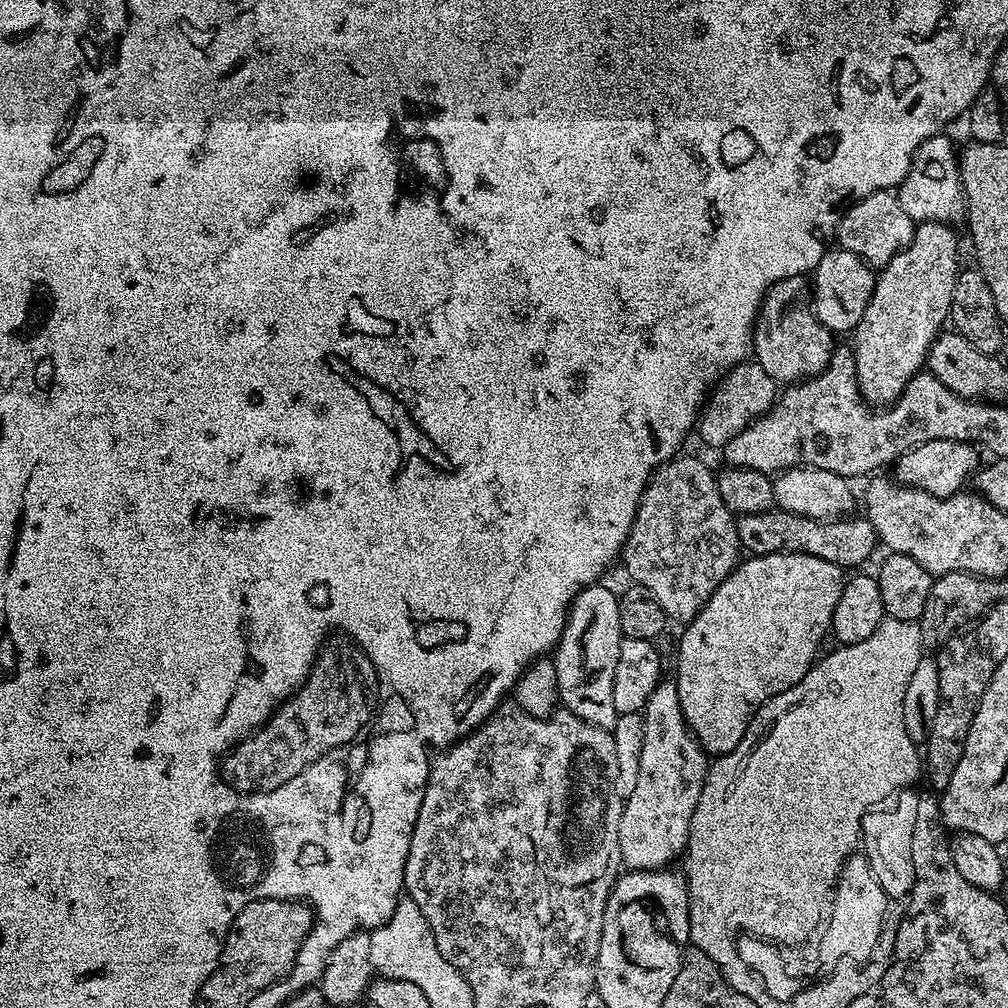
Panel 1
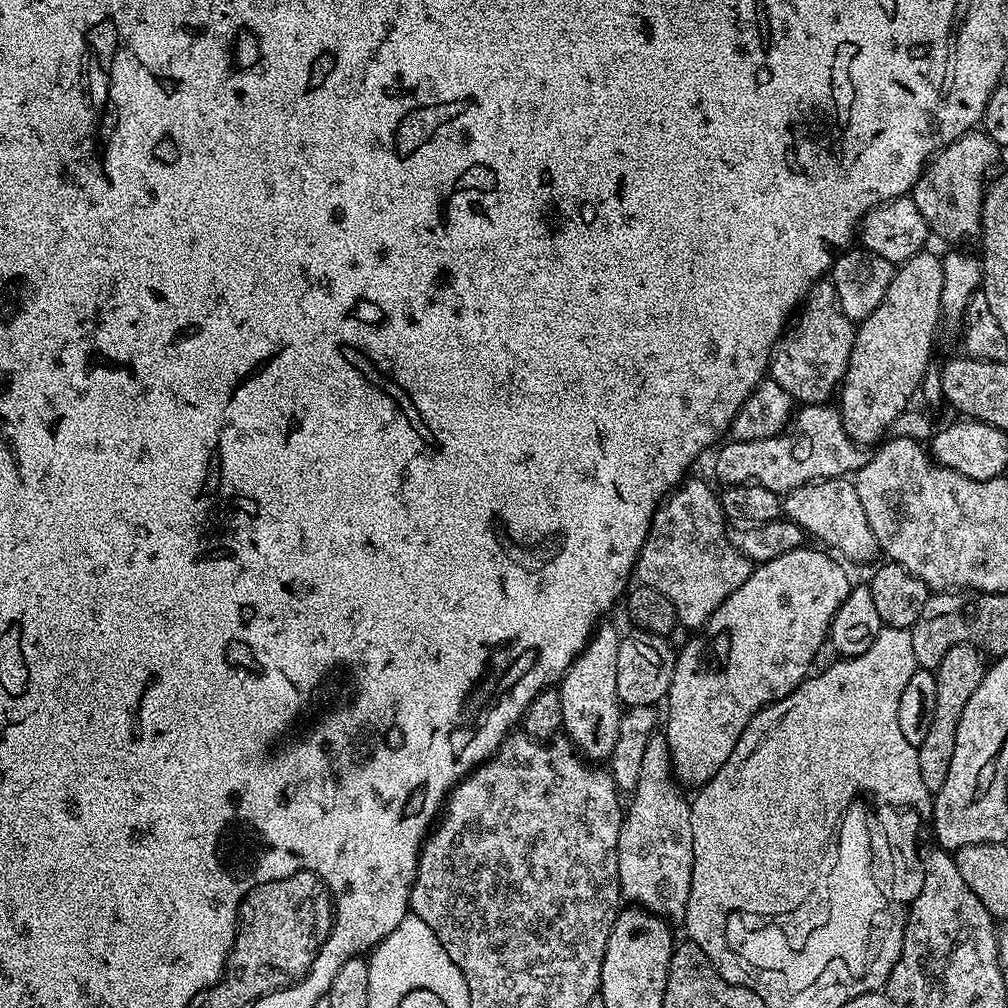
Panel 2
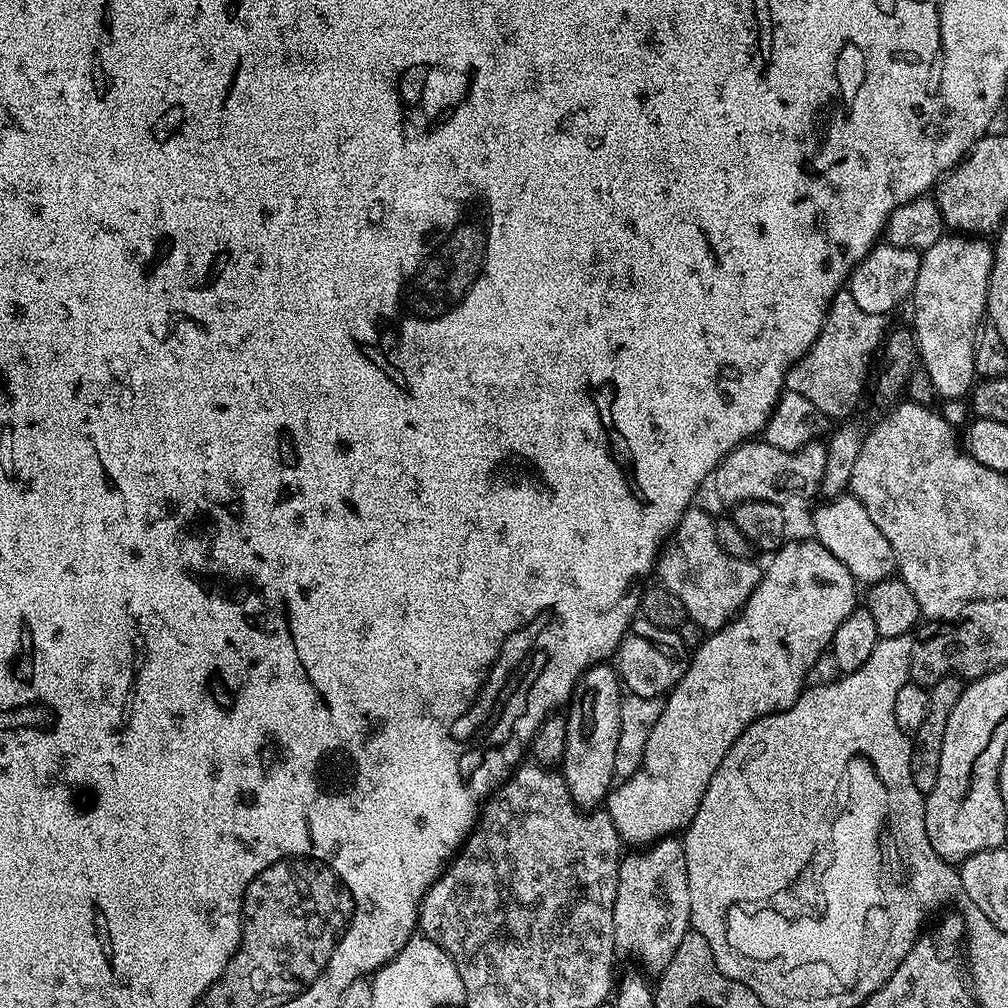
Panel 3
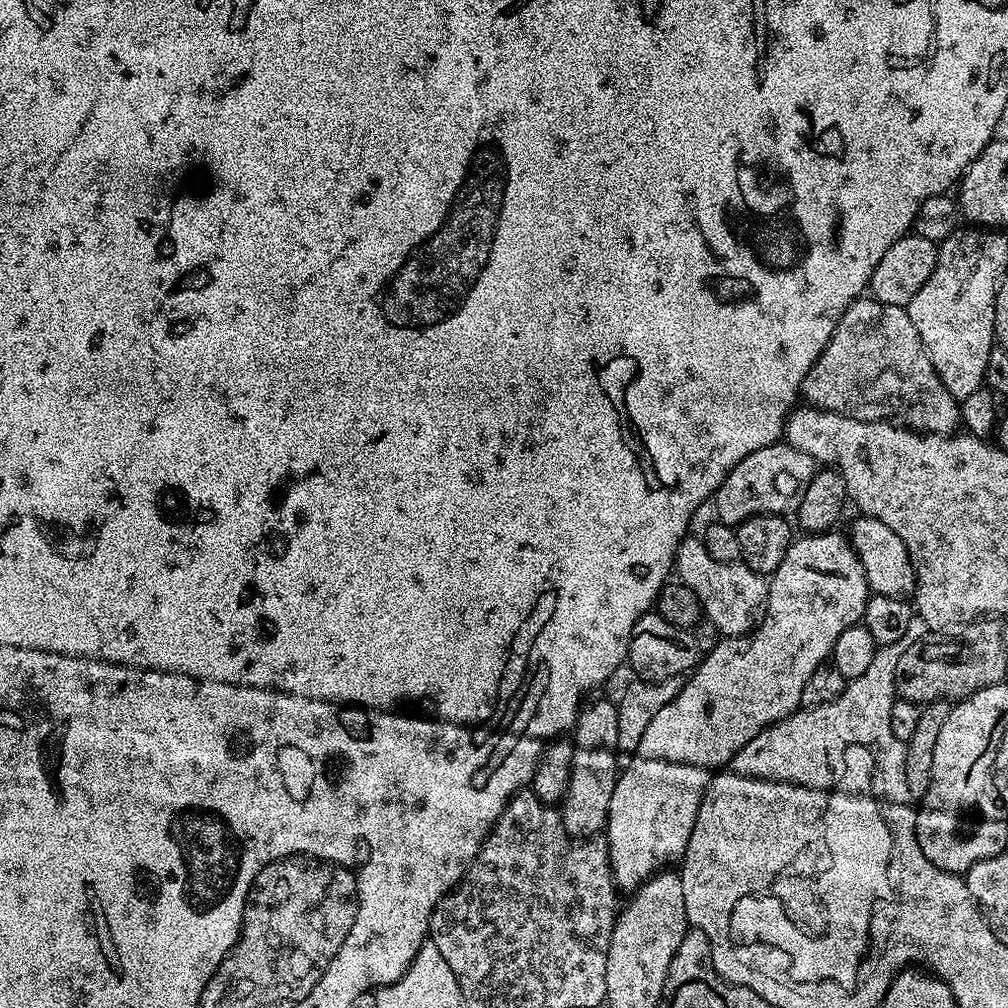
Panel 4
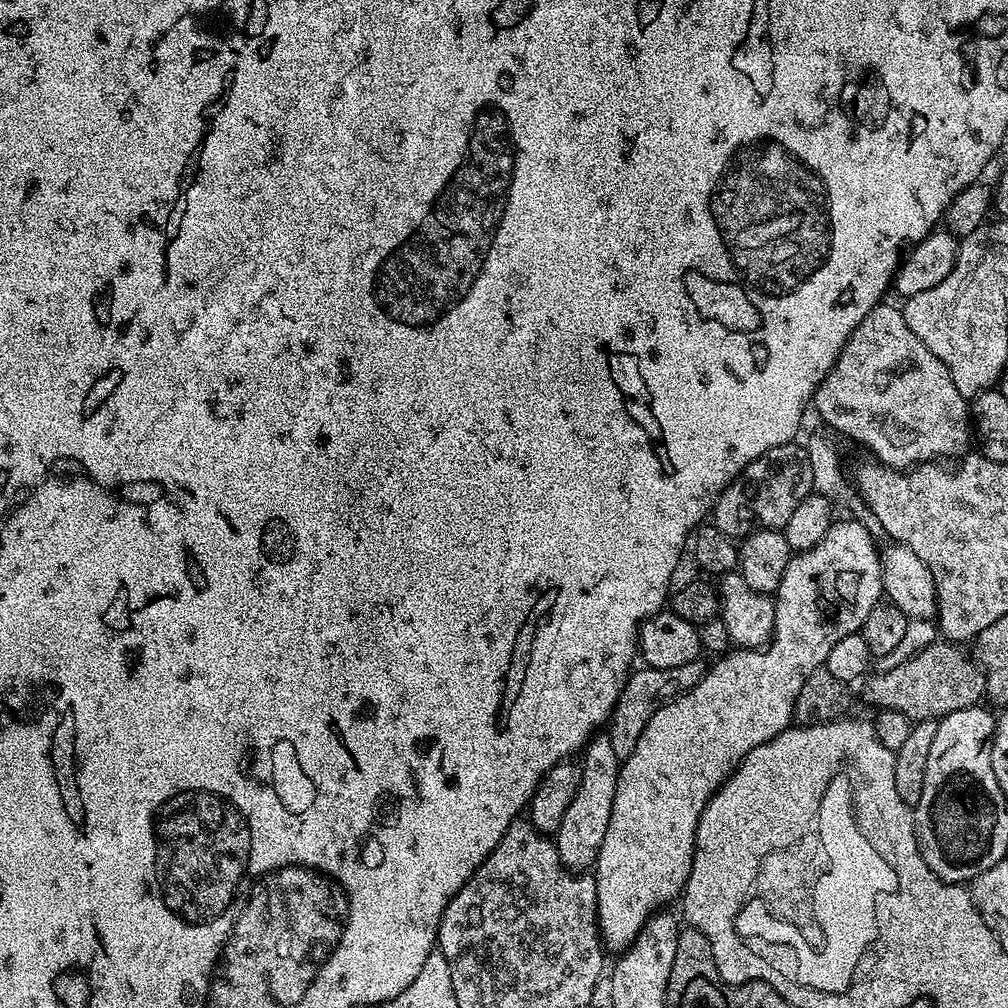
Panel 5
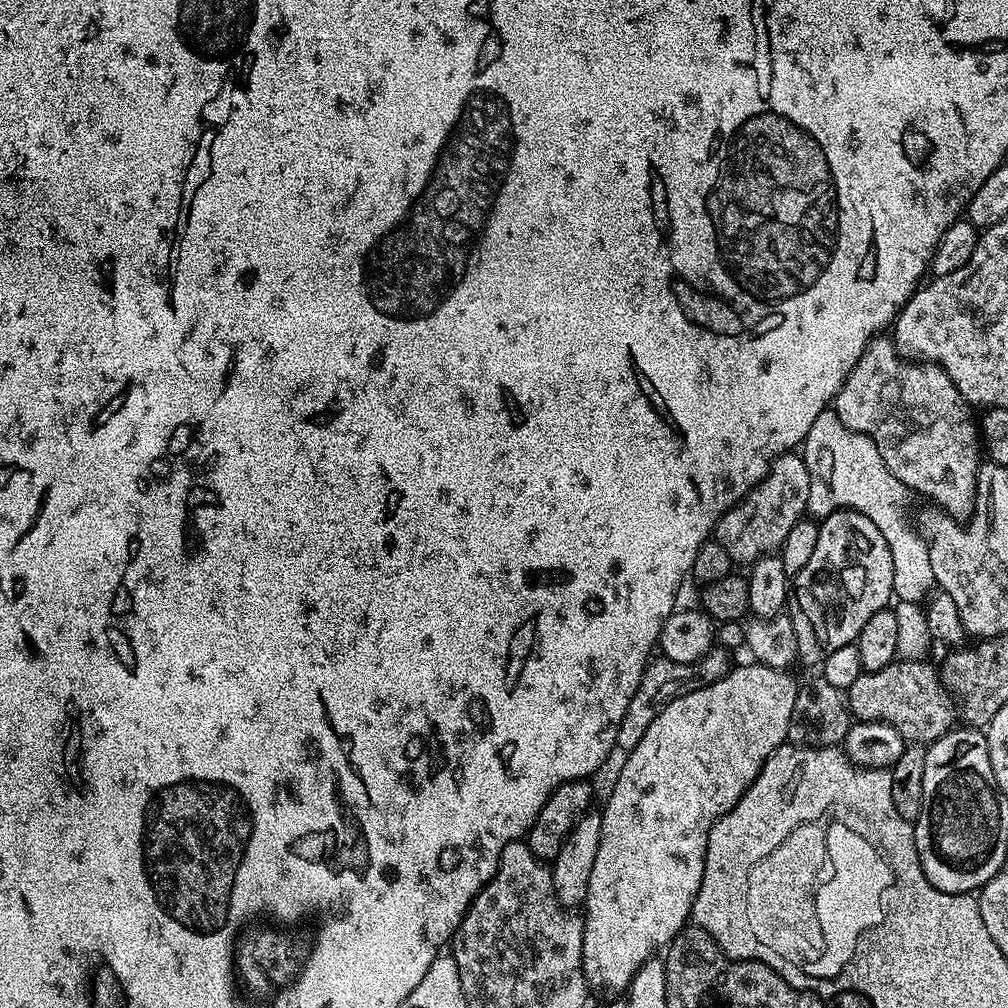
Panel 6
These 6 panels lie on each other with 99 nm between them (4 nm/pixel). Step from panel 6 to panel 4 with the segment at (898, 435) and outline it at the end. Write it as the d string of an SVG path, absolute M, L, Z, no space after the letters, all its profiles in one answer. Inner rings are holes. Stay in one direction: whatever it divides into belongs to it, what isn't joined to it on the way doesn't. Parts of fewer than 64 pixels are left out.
M871 298L855 300L840 315L830 342L820 349L814 366L804 373L800 391L811 407L821 408L823 412L837 412L859 420L895 418L924 434L952 434L961 423L960 405L950 390L946 390L942 378L938 378L930 354L926 354L926 346L922 346L922 338L918 338L918 330L914 330L914 322L910 322L907 307L890 306Z

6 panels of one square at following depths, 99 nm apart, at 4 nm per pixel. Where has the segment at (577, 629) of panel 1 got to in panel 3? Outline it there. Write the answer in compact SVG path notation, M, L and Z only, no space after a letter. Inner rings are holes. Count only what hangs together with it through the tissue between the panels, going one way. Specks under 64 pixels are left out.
M605 662L602 664L595 664L593 668L586 669L582 675L580 675L580 681L572 689L572 698L566 705L566 715L568 721L566 722L566 750L564 751L564 759L562 761L562 775L566 786L570 790L572 795L572 801L580 808L585 810L596 810L605 803L606 797L609 792L613 791L614 783L617 779L616 771L614 770L614 754L618 754L618 730L620 729L620 701L622 699L622 681L618 675L615 667L611 668L611 663Z

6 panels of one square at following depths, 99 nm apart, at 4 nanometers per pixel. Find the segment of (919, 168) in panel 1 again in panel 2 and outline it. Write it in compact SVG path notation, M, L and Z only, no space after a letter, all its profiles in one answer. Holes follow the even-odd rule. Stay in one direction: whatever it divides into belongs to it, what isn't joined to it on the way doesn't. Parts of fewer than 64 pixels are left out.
M973 130L959 136L953 144L947 144L924 165L924 173L918 178L910 195L914 206L918 206L918 210L922 210L922 218L926 218L929 233L933 237L941 236L944 240L972 240L980 236L980 219L982 218L982 206L986 191L984 175L987 174L988 167L1000 155L1002 155L1000 145L995 144L987 132Z

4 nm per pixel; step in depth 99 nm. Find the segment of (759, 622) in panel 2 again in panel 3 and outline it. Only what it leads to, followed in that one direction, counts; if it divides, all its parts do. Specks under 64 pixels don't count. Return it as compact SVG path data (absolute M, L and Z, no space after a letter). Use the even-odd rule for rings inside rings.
M816 539L796 540L793 544L785 543L776 549L769 560L772 561L769 562L768 568L766 564L763 569L758 586L754 590L754 594L750 594L747 604L741 608L740 615L716 632L708 634L700 647L691 653L688 669L684 671L680 681L672 687L672 691L667 693L662 714L658 714L658 722L654 722L654 726L650 730L650 742L646 742L646 754L642 754L643 769L627 777L621 783L624 784L621 788L619 785L608 793L606 798L609 804L606 811L610 814L621 841L625 845L647 846L656 843L657 840L671 837L673 834L683 833L684 829L688 827L688 823L694 818L694 814L698 814L698 806L702 802L702 794L706 794L706 786L710 786L710 778L714 778L714 770L718 770L718 766L722 766L722 758L726 758L726 754L734 746L734 742L758 718L794 706L794 702L806 687L807 672L823 652L829 651L838 626L842 626L842 622L846 622L848 615L858 607L858 600L856 600L858 581L850 574L850 570L846 570L846 566L842 566L842 562L838 562L838 558L834 558L834 554L830 554L830 550L826 550L826 546L822 546Z

